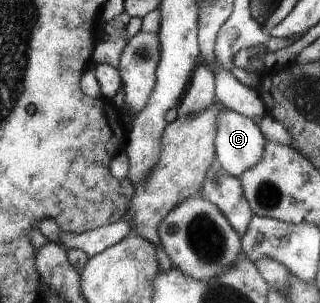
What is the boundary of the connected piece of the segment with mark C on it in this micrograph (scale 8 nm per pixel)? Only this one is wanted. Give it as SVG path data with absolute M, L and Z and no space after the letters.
M228 108L216 113L215 165L232 177L256 165L264 153L266 140L252 120Z

